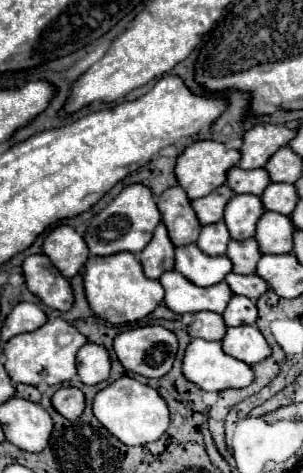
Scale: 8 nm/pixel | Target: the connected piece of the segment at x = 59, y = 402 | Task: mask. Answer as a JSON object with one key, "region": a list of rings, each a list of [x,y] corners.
{"region":[[[62,386],[56,390],[56,394],[52,396],[52,406],[64,416],[64,418],[72,418],[76,420],[84,408],[86,408],[86,396],[80,388],[72,388],[72,386]]]}

